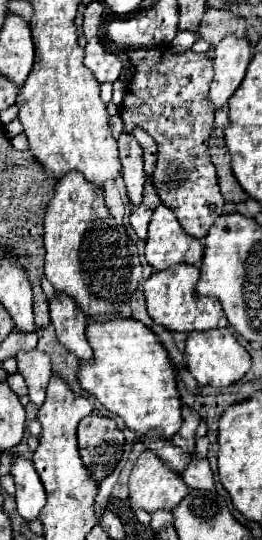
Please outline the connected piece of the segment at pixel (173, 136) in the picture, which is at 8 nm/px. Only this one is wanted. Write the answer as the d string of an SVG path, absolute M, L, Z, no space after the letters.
M168 47L128 51L136 73L122 101L120 117L124 131L142 127L158 145L158 169L154 171L154 185L164 205L172 207L182 229L204 239L212 223L222 215L224 199L220 195L216 167L208 153L208 139L212 133L214 113L206 101L212 83L212 61L206 55L186 51L176 57Z

